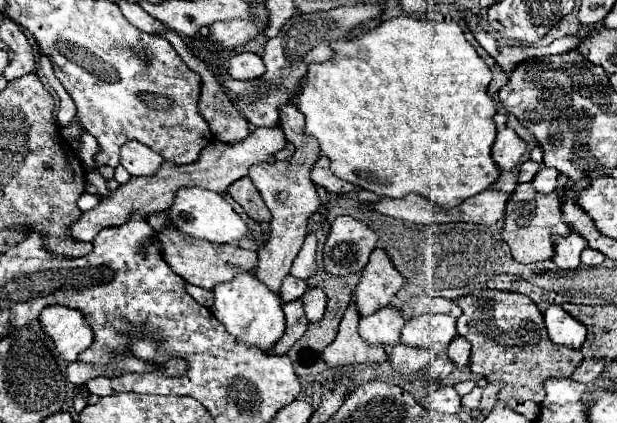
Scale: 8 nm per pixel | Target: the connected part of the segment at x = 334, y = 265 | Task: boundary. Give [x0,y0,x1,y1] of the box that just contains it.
[324,216,378,276]

